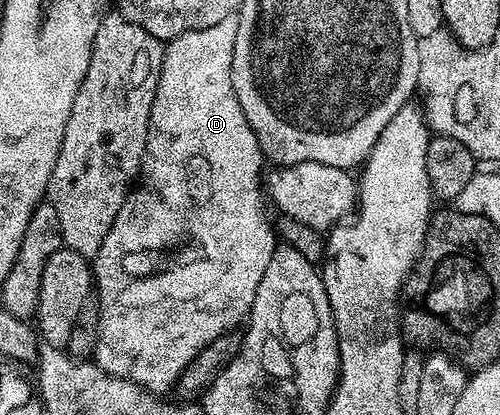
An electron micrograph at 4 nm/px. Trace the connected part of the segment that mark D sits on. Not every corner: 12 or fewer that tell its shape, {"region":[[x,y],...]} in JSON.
{"region":[[237,16],[165,42],[92,258],[105,373],[173,390],[276,248]]}

